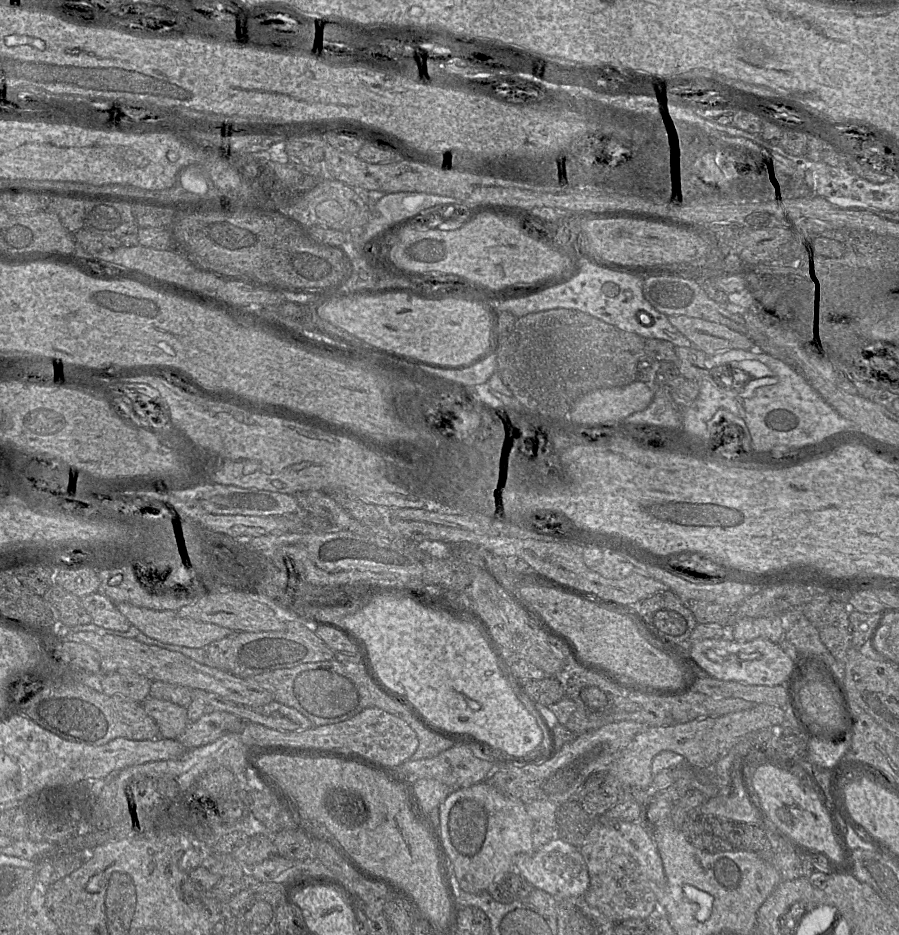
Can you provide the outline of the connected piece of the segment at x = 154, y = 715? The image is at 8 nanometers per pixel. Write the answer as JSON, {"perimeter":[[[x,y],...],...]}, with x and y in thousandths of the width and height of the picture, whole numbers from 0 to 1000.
{"perimeter":[[[165,744],[158,752],[159,758],[177,779],[177,787],[197,790],[209,774],[207,756]]]}

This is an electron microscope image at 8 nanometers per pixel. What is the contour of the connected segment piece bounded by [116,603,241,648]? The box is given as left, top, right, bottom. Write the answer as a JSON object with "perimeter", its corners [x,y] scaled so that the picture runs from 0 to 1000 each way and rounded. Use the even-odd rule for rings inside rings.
{"perimeter":[[[129,645],[130,651],[132,655],[140,660],[140,662],[152,673],[155,673],[158,677],[160,677],[162,680],[176,684],[181,688],[186,689],[192,689],[198,691],[205,691],[210,693],[225,693],[234,688],[246,684],[248,682],[251,682],[256,680],[258,677],[268,677],[268,676],[260,676],[257,673],[239,668],[236,666],[228,666],[224,664],[218,664],[212,661],[206,661],[199,659],[196,653],[175,653],[169,651],[164,651],[159,649],[152,649],[149,647],[146,647],[143,645]]]}

